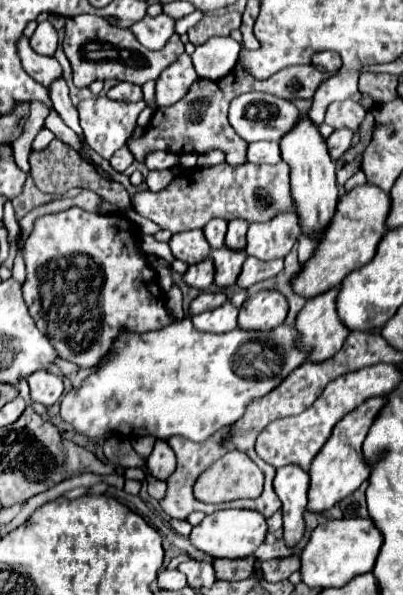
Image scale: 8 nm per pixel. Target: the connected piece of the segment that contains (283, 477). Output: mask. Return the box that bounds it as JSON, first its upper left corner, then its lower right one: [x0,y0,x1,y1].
[273,463,309,547]

